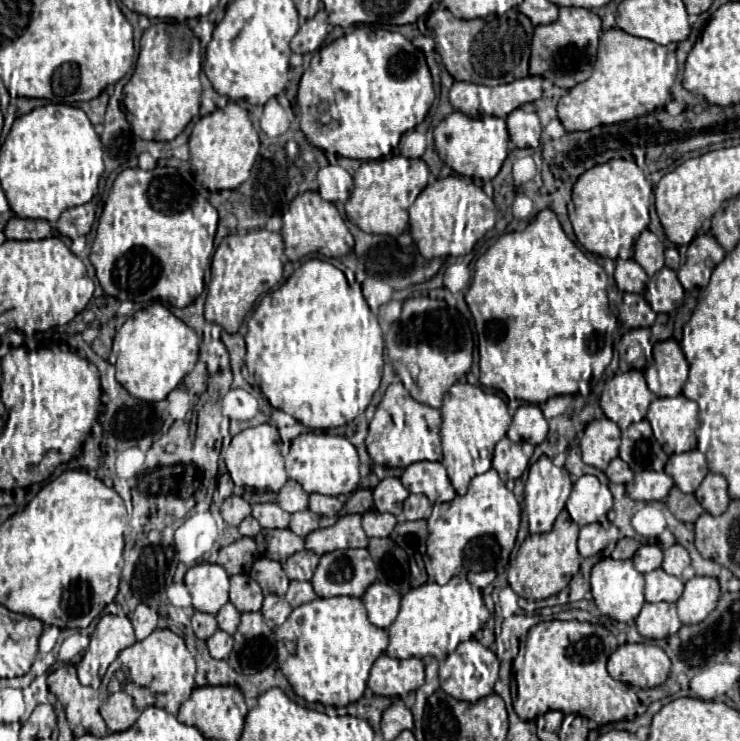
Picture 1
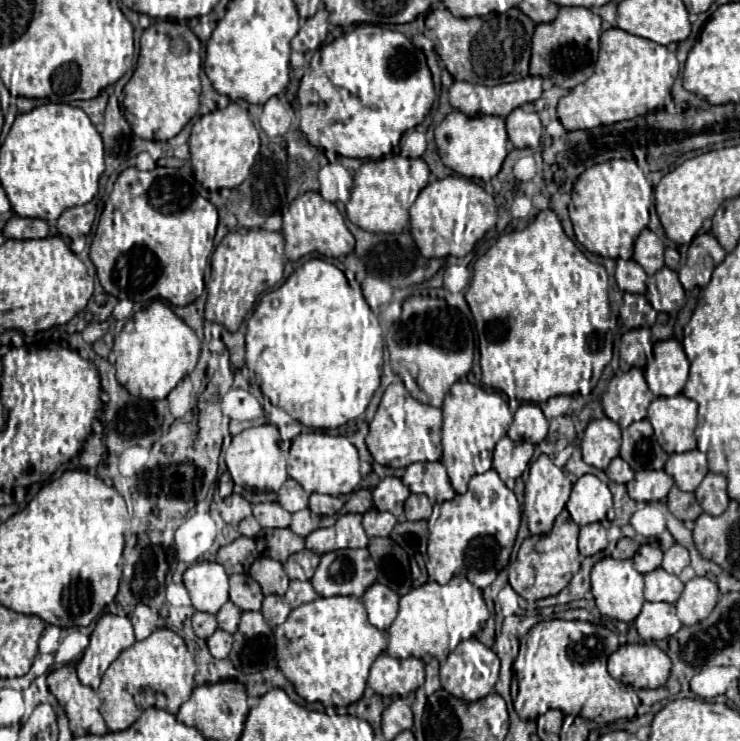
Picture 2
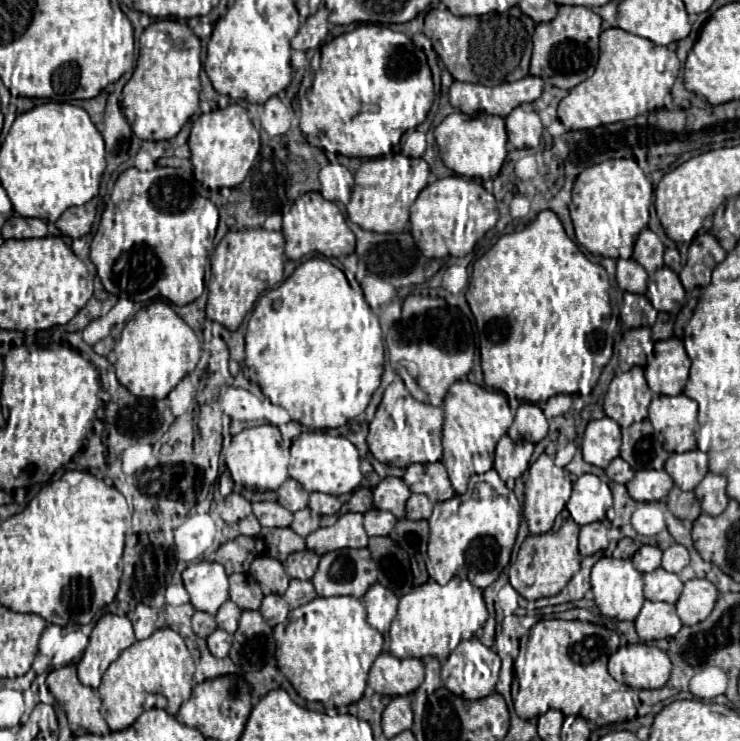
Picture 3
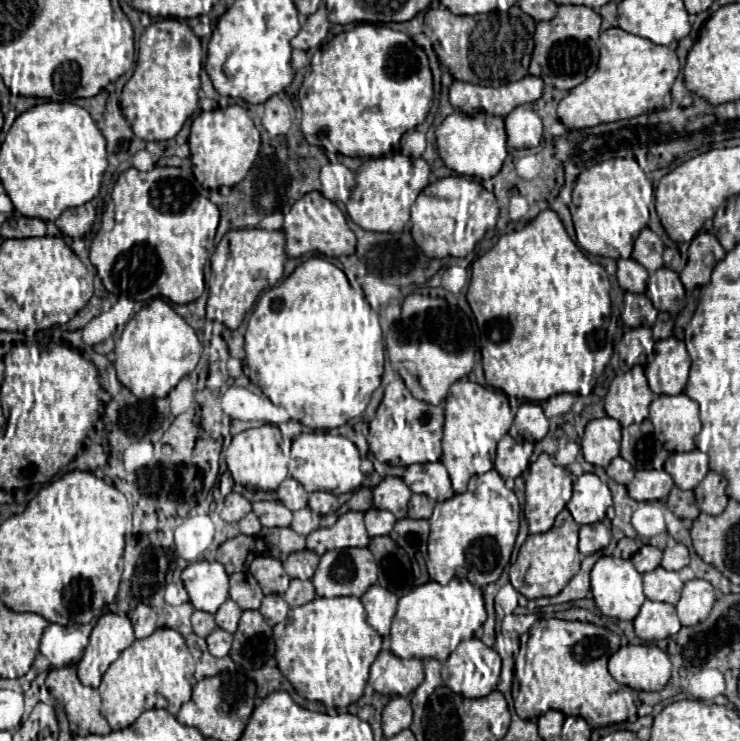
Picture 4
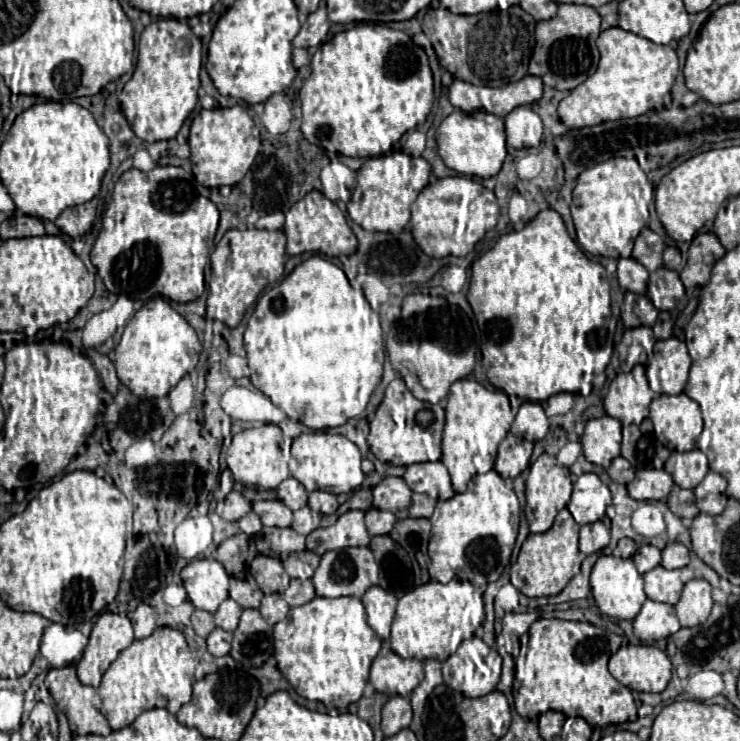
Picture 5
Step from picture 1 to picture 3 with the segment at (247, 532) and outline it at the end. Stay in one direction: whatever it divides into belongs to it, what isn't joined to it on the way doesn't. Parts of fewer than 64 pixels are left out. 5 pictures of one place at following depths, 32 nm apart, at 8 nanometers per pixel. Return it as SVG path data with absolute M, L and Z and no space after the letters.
M248 514L244 520L240 520L238 522L238 530L240 530L240 534L244 534L244 536L256 536L258 532L260 532L260 522L256 520L256 516L254 514Z

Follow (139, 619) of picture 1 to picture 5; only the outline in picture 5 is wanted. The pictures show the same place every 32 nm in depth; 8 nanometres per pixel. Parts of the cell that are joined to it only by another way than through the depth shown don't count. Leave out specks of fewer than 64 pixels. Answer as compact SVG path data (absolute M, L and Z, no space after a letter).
M140 604L134 612L130 612L130 620L134 626L134 638L146 638L156 630L156 612L148 604Z

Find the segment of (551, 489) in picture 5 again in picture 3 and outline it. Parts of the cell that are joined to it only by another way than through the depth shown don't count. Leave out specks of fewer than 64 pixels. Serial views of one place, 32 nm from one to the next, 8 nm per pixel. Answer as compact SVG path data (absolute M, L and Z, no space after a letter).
M540 454L540 458L530 466L526 480L526 498L524 498L524 516L528 520L532 534L544 534L552 528L554 518L564 510L572 492L572 480L566 468L558 468L548 454Z

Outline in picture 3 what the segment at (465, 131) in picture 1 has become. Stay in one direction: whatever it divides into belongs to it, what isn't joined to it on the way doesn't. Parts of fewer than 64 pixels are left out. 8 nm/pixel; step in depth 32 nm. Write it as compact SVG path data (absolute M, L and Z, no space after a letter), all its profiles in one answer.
M456 110L450 116L446 116L440 126L436 126L434 136L436 136L436 144L440 150L442 162L456 174L468 176L468 178L482 178L482 180L494 178L500 172L502 162L508 154L504 118L500 118L500 116L476 114L474 118L472 116L466 118L464 112Z

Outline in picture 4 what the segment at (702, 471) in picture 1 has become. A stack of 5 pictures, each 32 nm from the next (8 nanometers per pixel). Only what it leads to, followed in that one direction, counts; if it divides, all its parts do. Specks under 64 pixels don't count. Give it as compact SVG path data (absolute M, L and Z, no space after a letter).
M700 450L682 452L682 454L674 452L674 454L670 454L670 458L666 460L664 470L672 476L672 480L674 480L674 484L676 484L678 488L682 488L682 490L694 490L696 484L700 484L700 480L708 474L708 456L706 456L704 452L700 452Z

